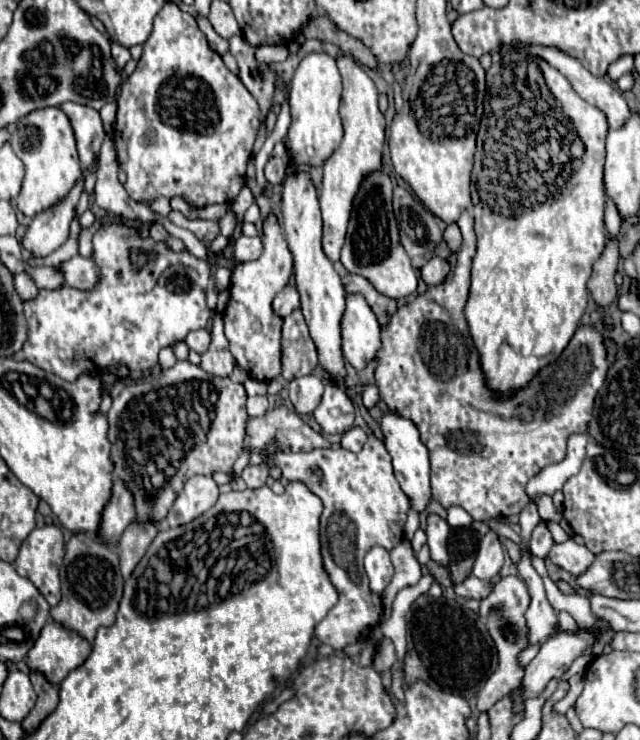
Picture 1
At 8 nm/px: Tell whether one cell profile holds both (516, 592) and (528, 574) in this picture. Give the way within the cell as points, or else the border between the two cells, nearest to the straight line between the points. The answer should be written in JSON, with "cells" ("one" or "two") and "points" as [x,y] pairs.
{"cells":"two","points":[[519,576],[526,583],[530,595],[530,605],[527,609],[527,612],[525,613],[526,622],[529,626],[530,631],[530,646]]}

